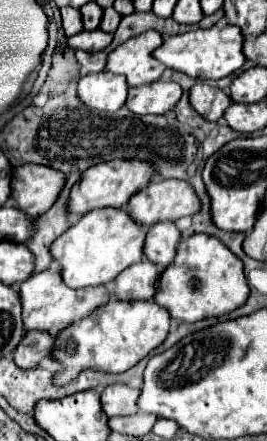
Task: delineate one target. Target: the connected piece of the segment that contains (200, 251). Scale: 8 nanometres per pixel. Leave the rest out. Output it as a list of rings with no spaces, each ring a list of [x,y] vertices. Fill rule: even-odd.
[[[197,233],[179,243],[175,265],[169,265],[159,277],[155,303],[167,307],[171,317],[195,323],[205,317],[221,317],[231,313],[247,301],[249,291],[251,289],[247,285],[239,257],[229,251],[217,237]]]

